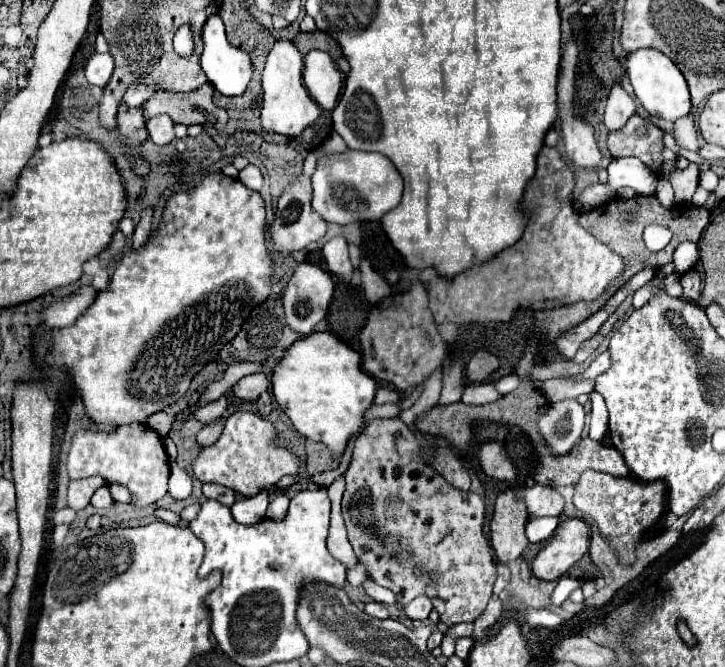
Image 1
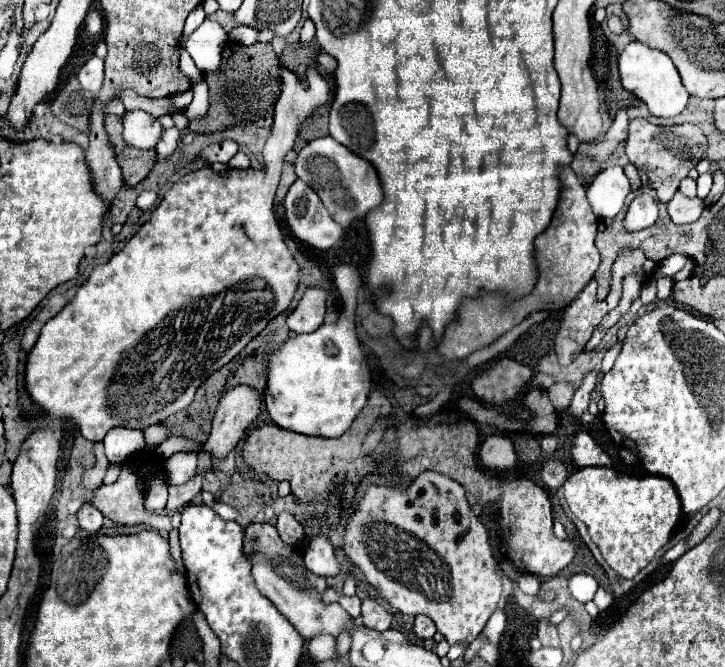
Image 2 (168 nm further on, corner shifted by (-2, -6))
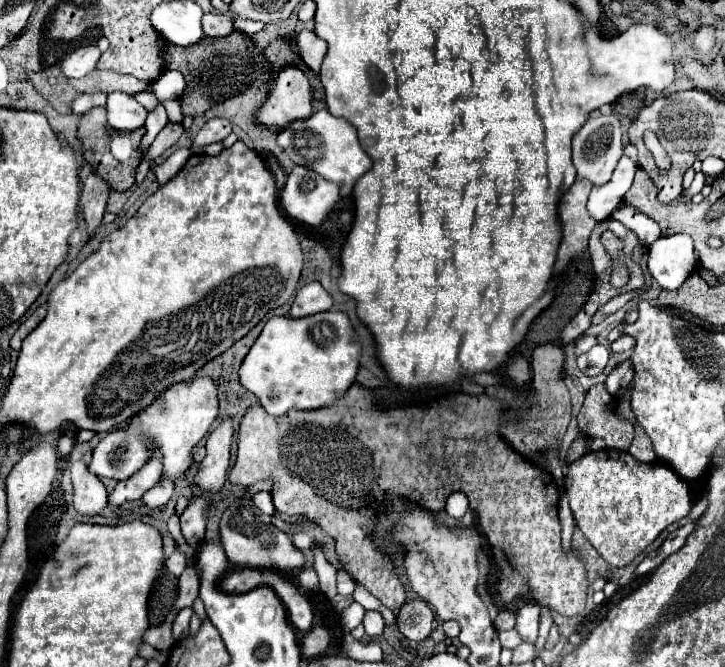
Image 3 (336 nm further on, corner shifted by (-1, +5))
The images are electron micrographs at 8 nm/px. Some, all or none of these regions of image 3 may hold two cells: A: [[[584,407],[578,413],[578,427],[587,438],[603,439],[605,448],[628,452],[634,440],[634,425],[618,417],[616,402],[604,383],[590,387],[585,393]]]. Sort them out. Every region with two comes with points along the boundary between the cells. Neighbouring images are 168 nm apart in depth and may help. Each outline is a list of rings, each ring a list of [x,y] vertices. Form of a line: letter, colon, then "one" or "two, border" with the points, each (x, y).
A: one

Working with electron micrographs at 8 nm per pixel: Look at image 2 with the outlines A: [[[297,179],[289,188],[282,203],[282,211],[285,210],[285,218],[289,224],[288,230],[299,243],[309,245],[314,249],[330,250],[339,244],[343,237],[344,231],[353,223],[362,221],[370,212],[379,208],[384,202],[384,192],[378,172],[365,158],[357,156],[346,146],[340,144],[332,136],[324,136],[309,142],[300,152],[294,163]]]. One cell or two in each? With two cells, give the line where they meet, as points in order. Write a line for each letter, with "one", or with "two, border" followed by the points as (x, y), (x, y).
A: two, border (297, 177), (302, 179), (314, 191), (328, 213), (344, 229)

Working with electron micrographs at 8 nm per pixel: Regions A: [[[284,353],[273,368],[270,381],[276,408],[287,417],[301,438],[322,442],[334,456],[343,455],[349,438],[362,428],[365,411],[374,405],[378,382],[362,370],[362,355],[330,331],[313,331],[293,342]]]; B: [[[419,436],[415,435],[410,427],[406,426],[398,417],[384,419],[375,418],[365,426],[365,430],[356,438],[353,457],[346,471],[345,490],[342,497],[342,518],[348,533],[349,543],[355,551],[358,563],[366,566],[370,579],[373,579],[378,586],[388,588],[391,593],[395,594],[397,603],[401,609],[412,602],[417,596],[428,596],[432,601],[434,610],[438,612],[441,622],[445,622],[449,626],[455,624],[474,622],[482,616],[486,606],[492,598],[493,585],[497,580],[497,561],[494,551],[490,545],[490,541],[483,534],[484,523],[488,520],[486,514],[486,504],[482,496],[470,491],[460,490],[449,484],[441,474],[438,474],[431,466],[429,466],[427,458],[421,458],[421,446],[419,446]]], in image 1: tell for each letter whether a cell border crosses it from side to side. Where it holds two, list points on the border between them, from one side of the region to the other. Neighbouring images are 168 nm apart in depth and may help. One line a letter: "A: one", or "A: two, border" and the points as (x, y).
A: one
B: one

